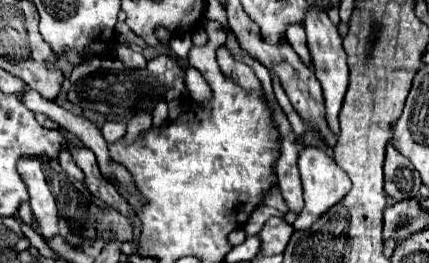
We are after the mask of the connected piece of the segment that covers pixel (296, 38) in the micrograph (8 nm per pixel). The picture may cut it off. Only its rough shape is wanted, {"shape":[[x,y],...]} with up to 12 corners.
{"shape":[[289,23],[287,41],[305,65],[311,65],[305,29]]}

